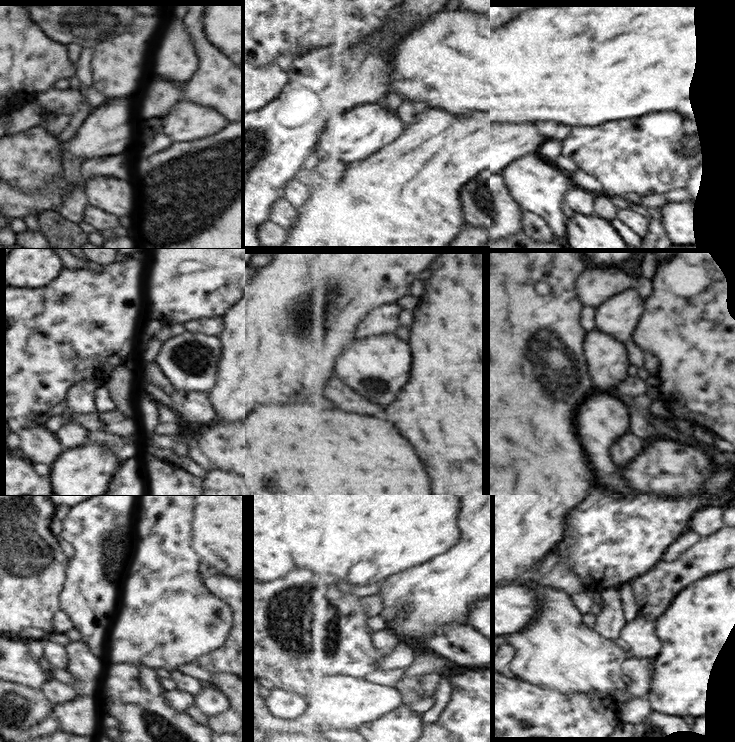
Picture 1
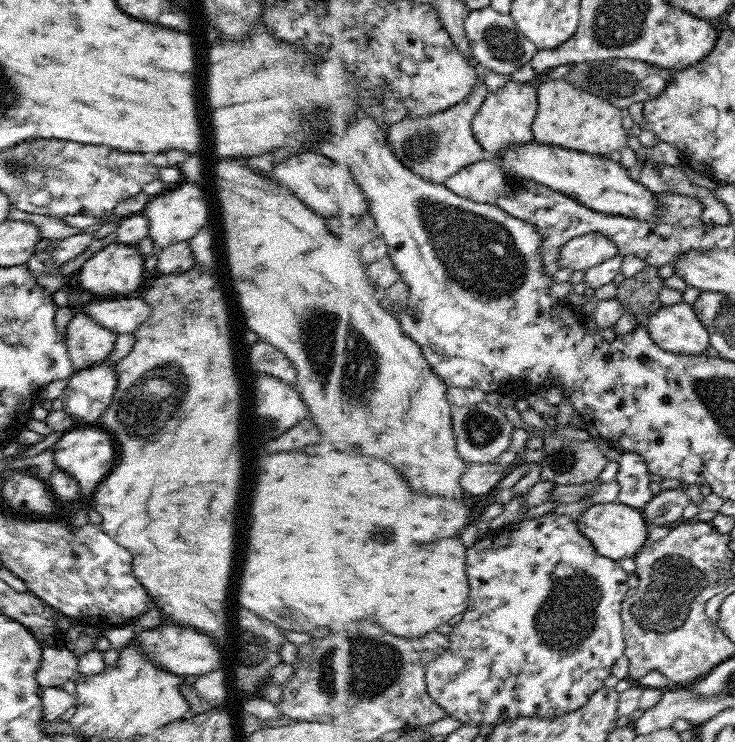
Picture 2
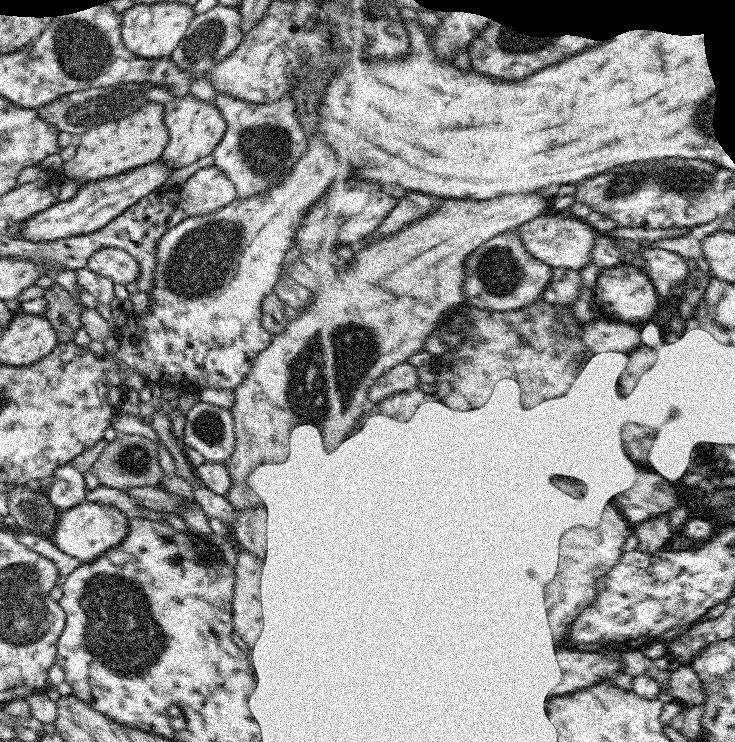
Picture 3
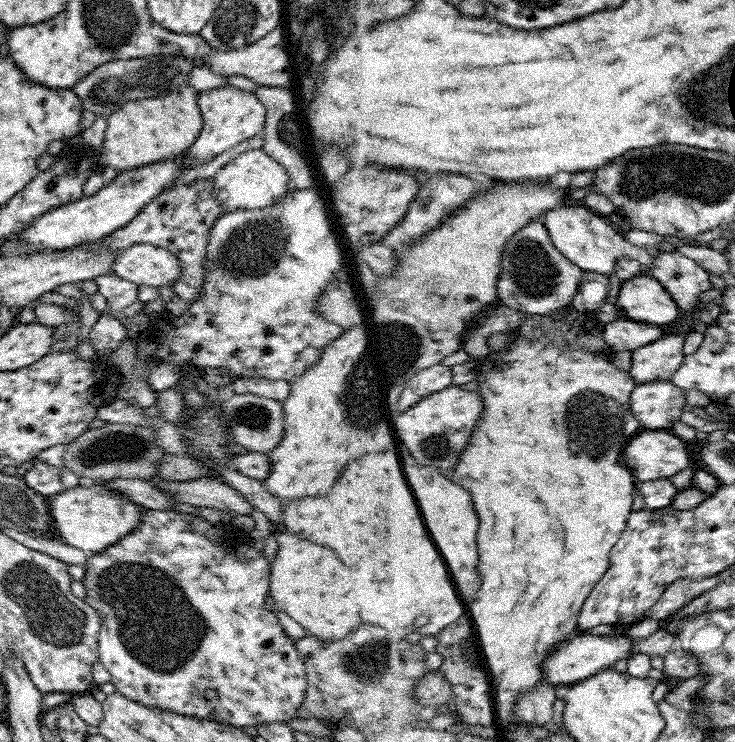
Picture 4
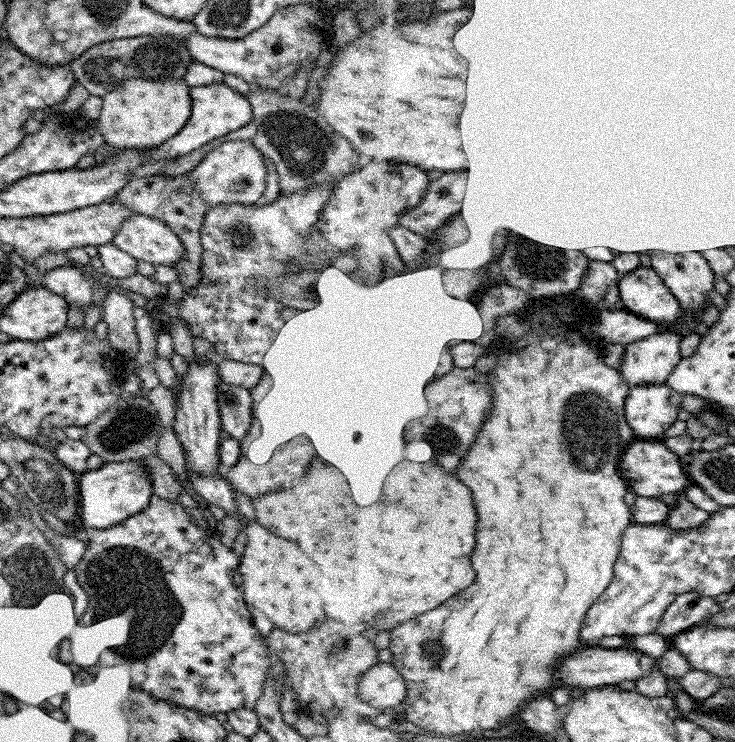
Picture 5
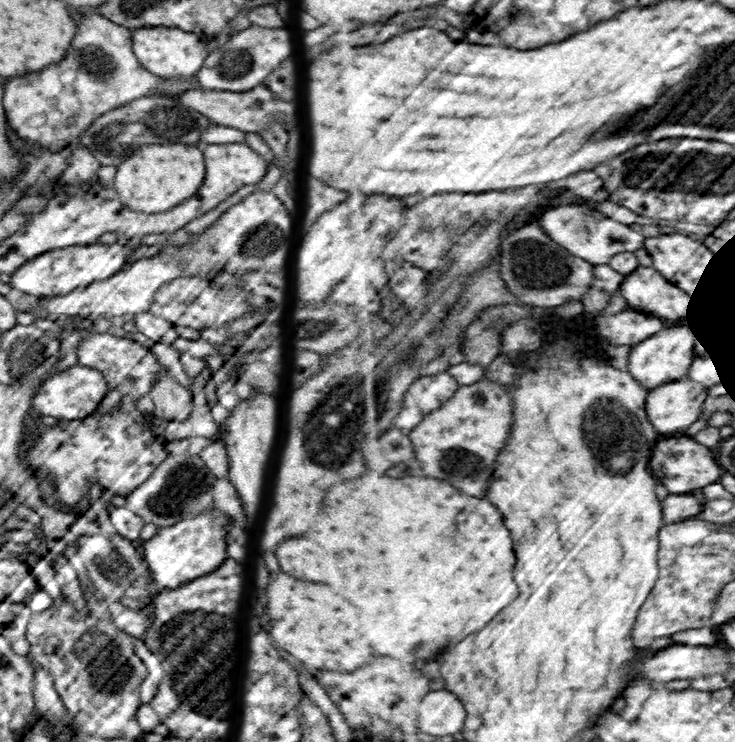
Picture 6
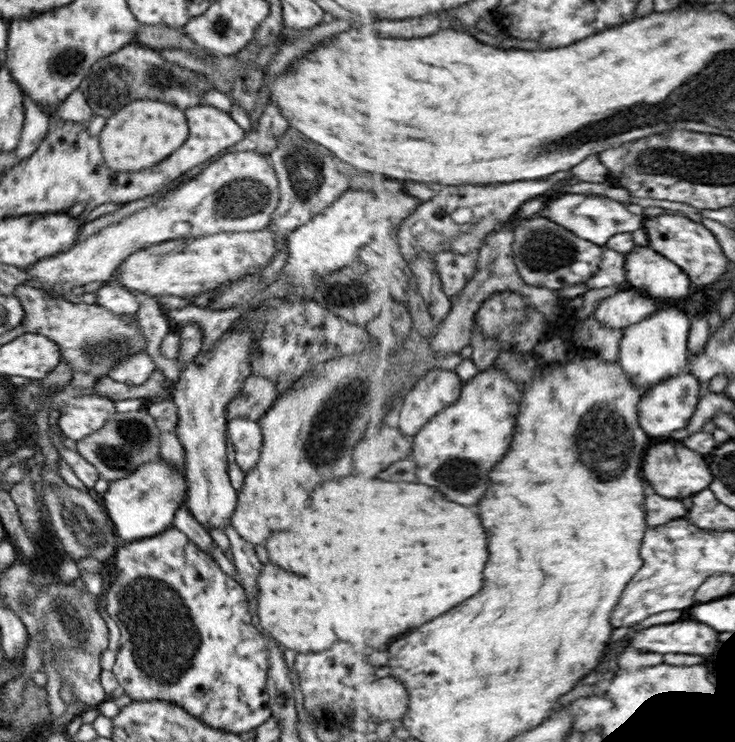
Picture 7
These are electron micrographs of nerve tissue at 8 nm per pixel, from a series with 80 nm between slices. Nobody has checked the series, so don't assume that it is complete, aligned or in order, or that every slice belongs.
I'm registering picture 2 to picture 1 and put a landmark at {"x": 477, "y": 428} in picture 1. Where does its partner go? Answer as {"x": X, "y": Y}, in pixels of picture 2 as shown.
{"x": 221, "y": 457}

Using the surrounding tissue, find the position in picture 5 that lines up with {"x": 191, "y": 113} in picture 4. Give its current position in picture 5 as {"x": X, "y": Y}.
{"x": 182, "y": 98}

